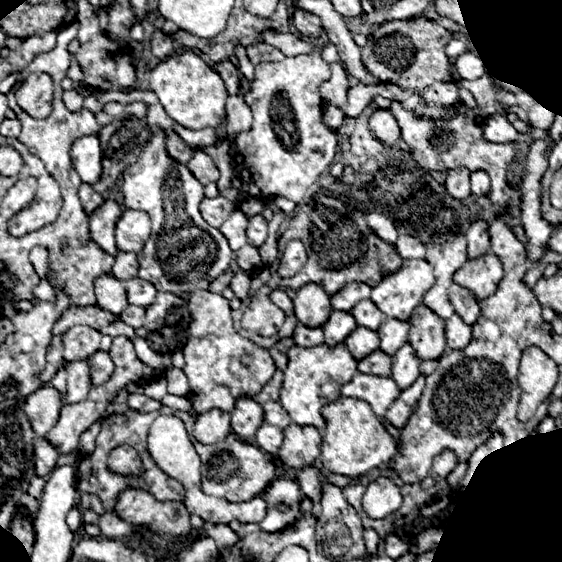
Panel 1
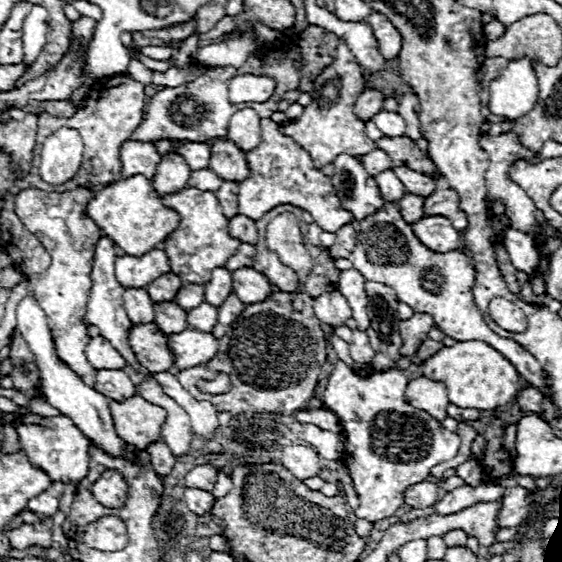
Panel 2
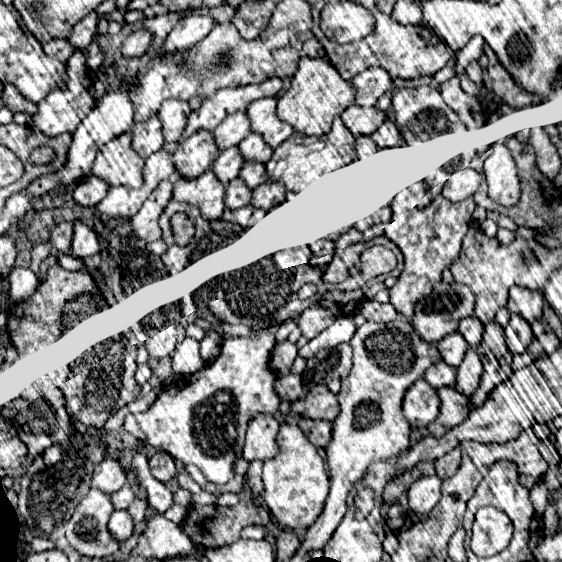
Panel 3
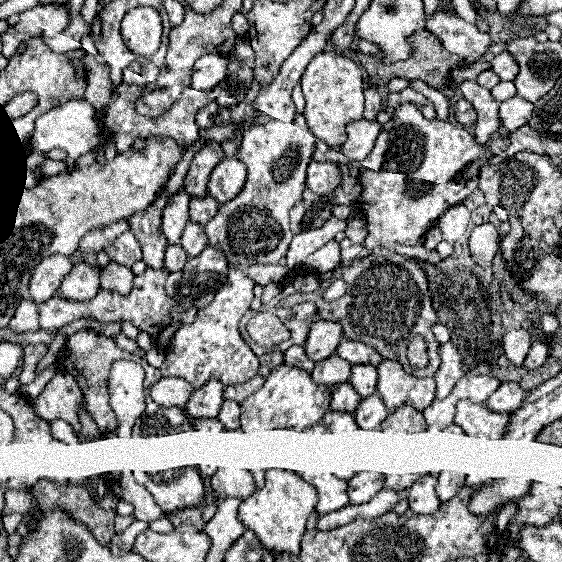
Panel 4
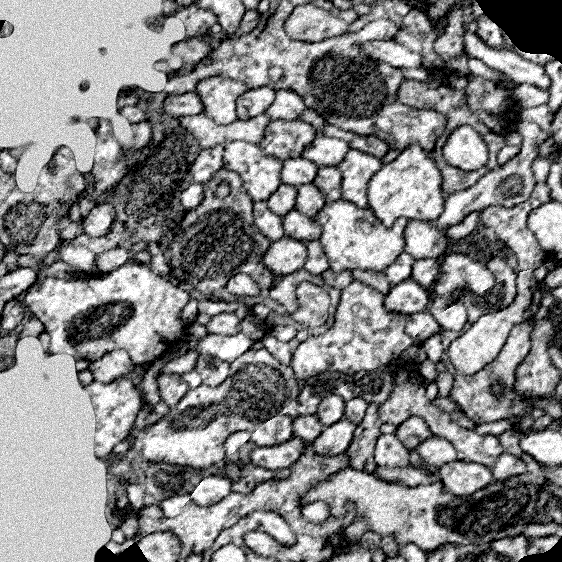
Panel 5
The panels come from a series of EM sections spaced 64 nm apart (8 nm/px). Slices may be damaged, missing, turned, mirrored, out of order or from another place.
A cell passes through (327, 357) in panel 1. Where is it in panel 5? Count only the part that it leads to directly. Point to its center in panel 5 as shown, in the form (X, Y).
(353, 237)

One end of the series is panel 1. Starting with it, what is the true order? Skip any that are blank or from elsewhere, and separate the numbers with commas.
1, 5, 4, 3, 2

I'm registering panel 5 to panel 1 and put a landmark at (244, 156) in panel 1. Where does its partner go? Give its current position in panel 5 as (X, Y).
(153, 351)

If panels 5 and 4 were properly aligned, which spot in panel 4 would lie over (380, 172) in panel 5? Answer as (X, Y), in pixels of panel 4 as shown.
(307, 506)

